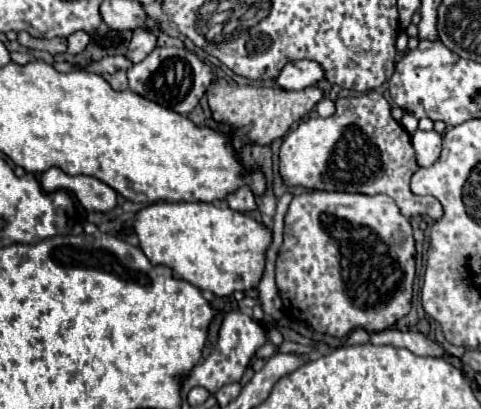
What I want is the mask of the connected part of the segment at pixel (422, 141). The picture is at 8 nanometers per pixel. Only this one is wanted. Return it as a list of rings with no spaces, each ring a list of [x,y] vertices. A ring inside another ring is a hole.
[[[415,130],[411,134],[411,144],[415,148],[417,164],[423,168],[431,166],[441,154],[441,134],[437,134],[435,130],[431,130],[431,132]]]

